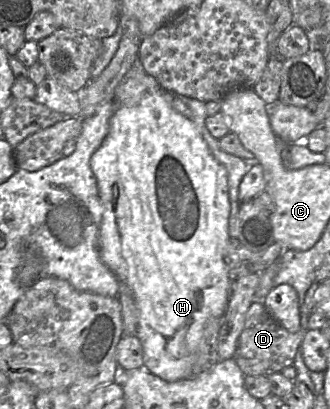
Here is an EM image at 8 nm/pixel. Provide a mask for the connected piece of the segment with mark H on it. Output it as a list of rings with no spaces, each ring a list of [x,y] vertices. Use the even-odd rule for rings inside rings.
[[[140,65],[138,70],[132,67],[115,91],[113,102],[116,108],[110,119],[109,131],[101,146],[92,155],[90,167],[97,180],[99,198],[103,205],[99,227],[100,256],[120,282],[124,282],[133,293],[139,312],[136,336],[143,346],[144,368],[167,382],[176,382],[191,377],[193,352],[198,346],[206,323],[210,319],[222,319],[228,307],[233,284],[228,273],[227,258],[230,202],[224,166],[213,157],[193,121],[173,110],[163,98],[163,92],[167,91],[164,91],[156,79],[148,75]]]

